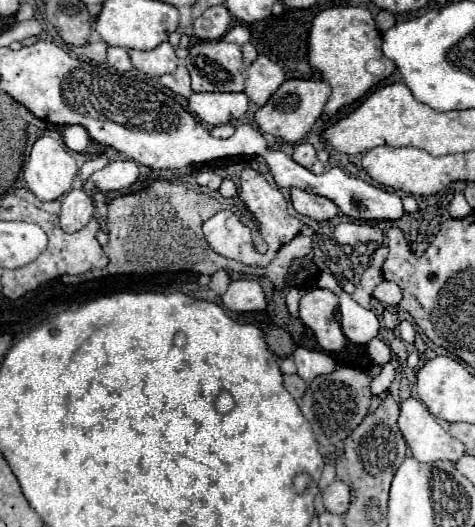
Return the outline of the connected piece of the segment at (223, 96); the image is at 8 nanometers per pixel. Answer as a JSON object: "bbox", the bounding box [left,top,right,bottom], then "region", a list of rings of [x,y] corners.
{"bbox":[188,92,248,126],"region":[[[232,92],[192,94],[188,98],[188,110],[196,114],[204,124],[220,126],[242,118],[248,110],[248,98],[246,94]]]}

